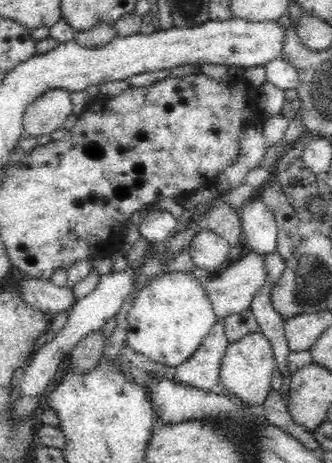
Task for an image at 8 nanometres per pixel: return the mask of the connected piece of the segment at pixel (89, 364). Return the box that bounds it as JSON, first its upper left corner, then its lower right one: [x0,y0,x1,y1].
[71,328,109,372]

